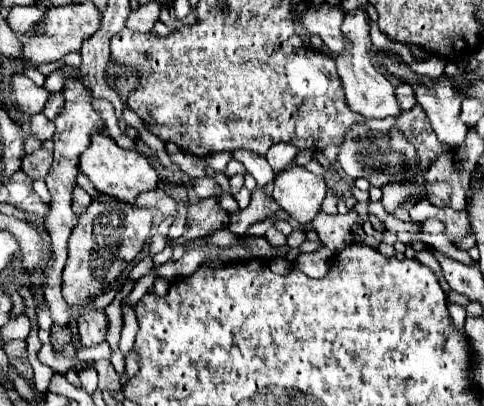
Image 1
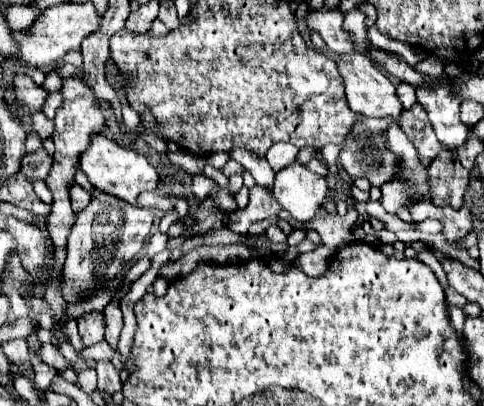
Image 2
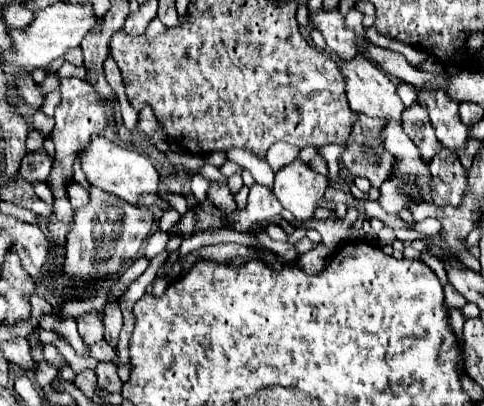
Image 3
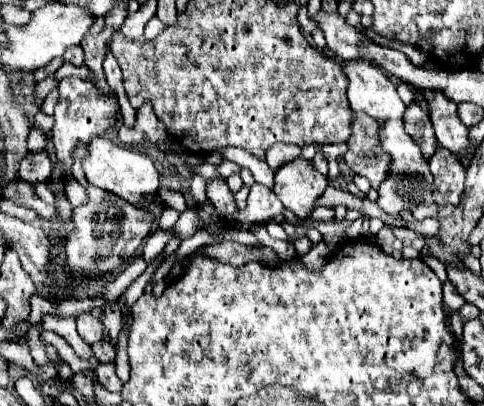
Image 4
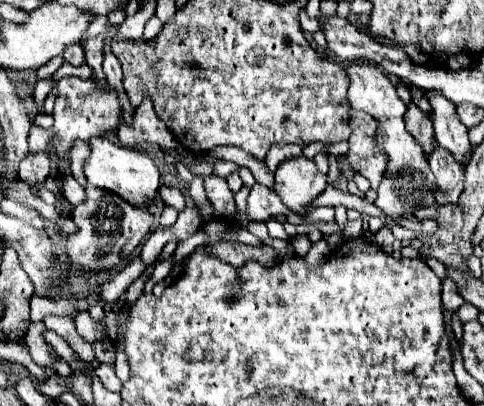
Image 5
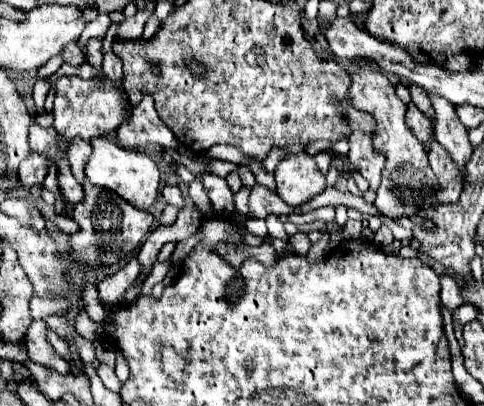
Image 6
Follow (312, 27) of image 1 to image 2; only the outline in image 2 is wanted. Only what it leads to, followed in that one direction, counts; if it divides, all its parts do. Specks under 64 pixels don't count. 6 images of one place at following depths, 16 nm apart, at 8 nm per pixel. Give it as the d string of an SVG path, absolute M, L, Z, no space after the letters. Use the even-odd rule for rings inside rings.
M320 8L318 12L310 12L306 16L310 32L320 32L326 46L338 56L350 56L354 52L354 38L344 30L344 16L334 10Z

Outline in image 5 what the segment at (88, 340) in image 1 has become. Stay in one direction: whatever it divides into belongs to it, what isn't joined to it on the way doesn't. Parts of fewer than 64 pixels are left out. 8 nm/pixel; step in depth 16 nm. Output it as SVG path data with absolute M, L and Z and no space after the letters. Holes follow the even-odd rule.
M78 314L76 316L76 330L78 334L88 340L88 342L96 342L102 338L102 332L104 332L104 326L96 320L92 320L88 314Z

